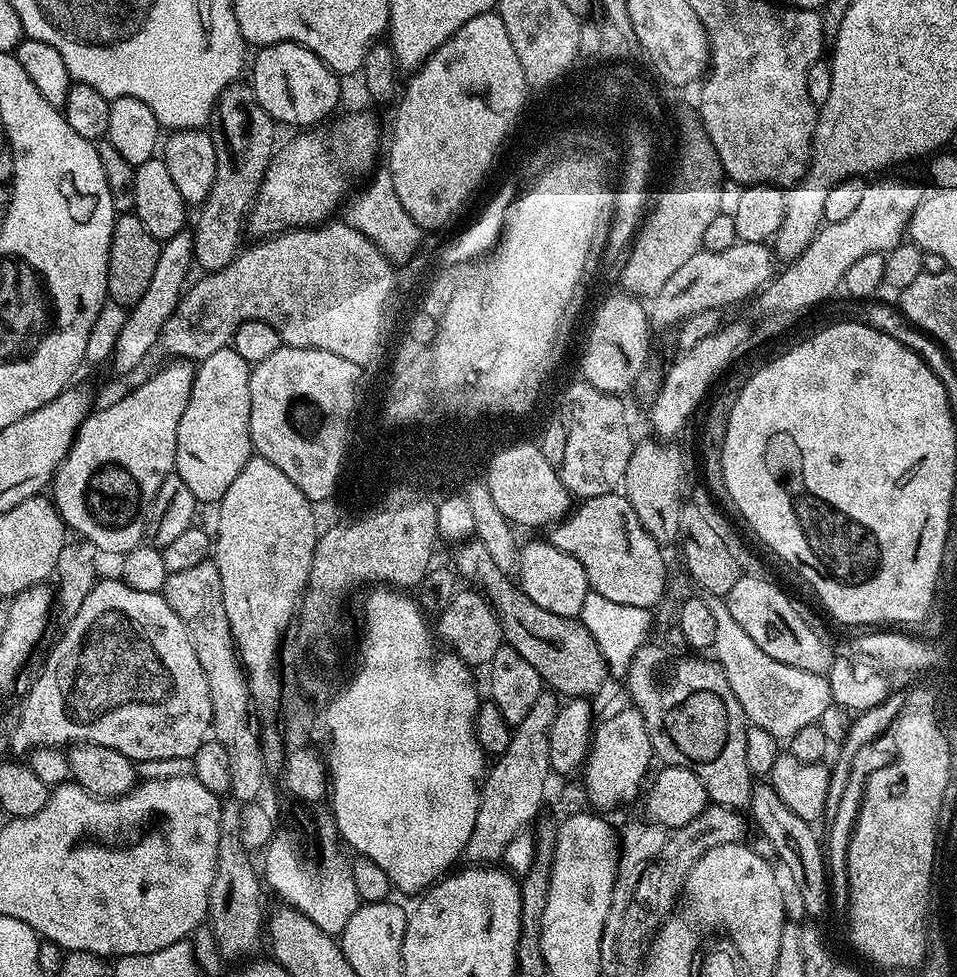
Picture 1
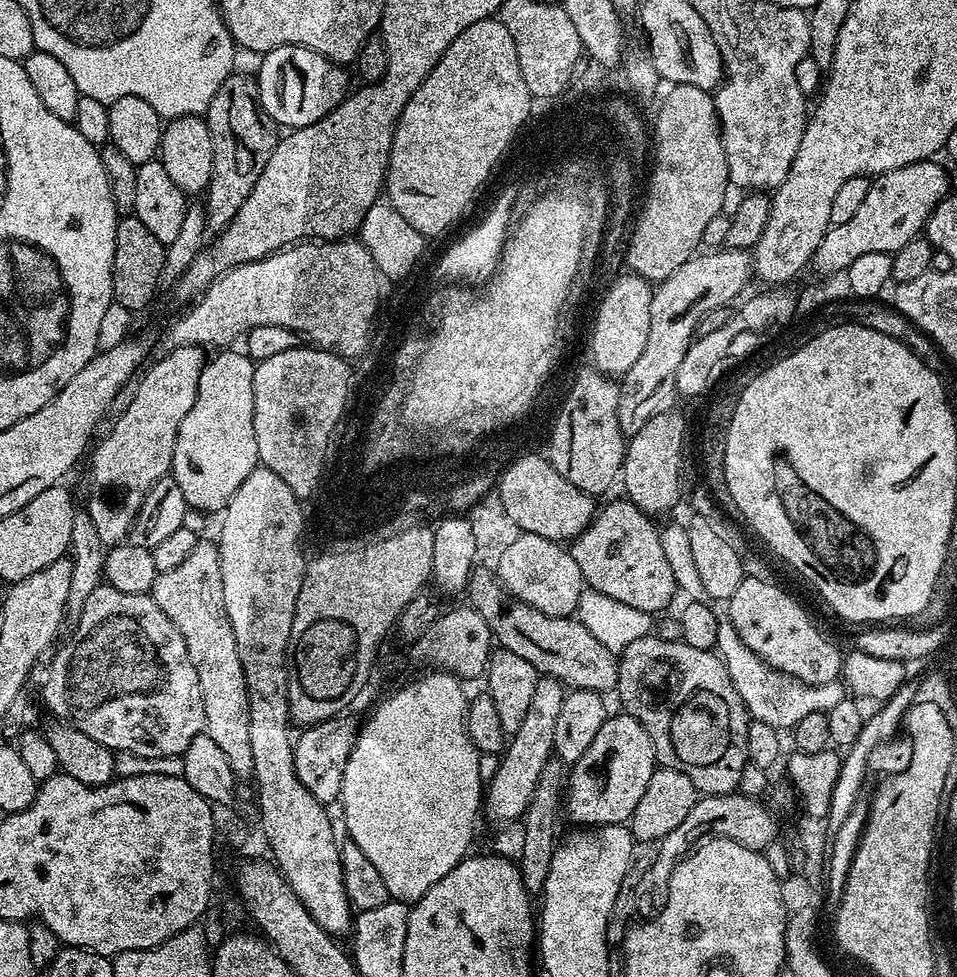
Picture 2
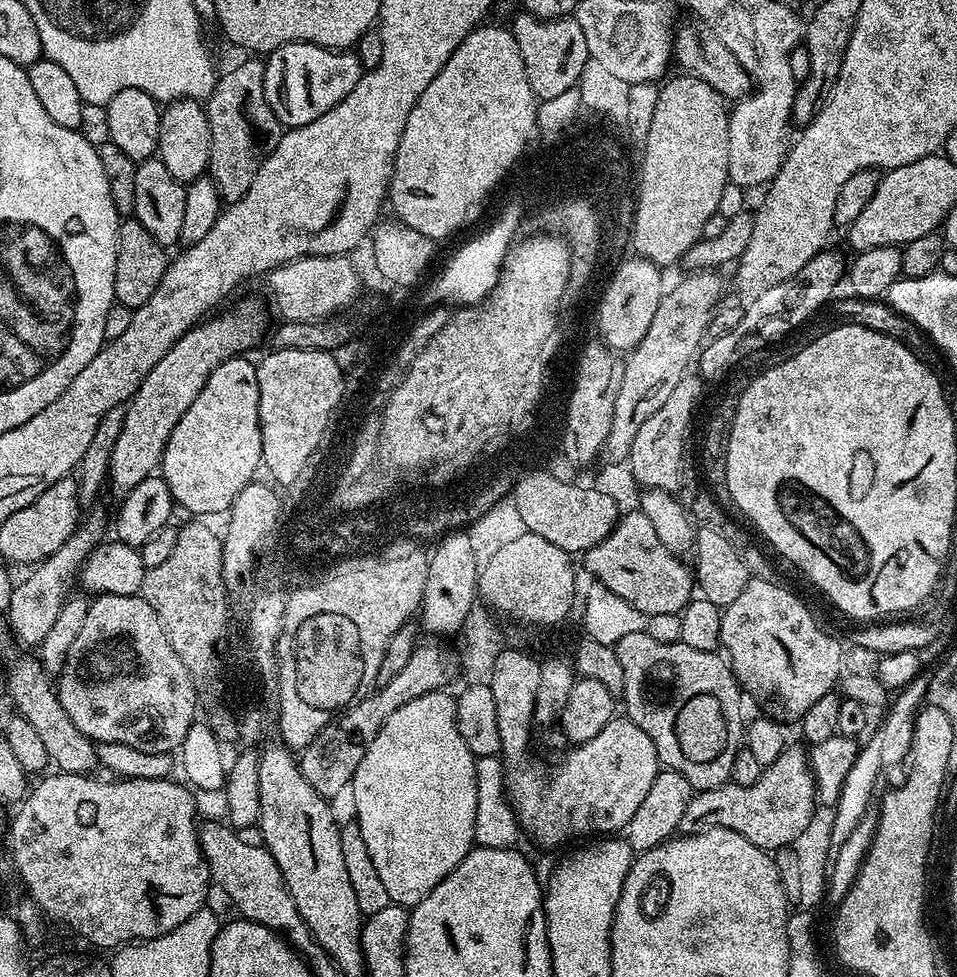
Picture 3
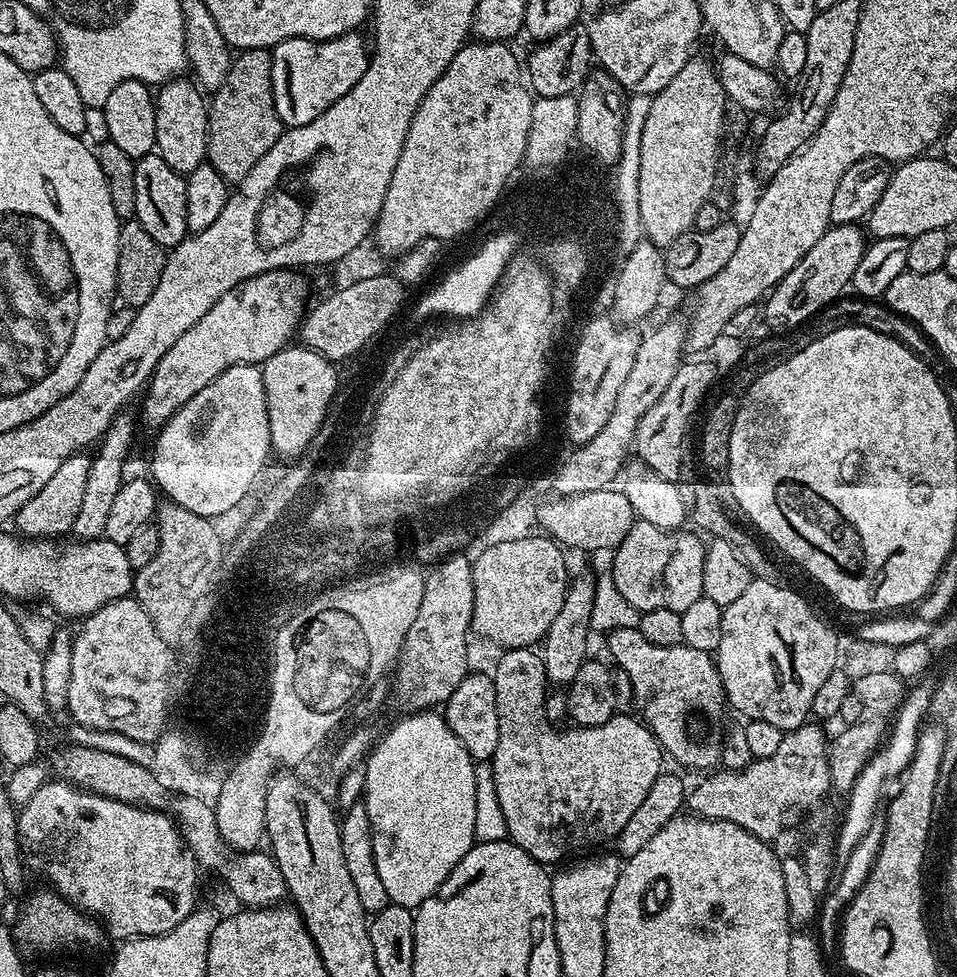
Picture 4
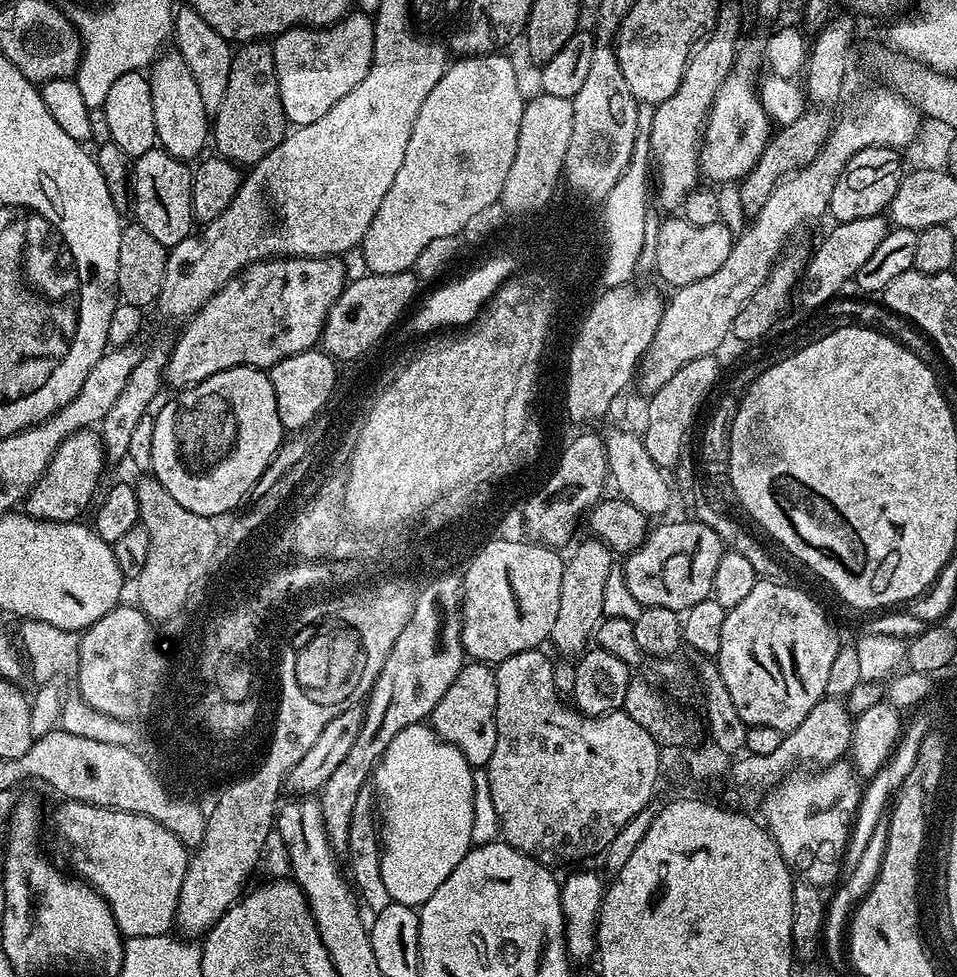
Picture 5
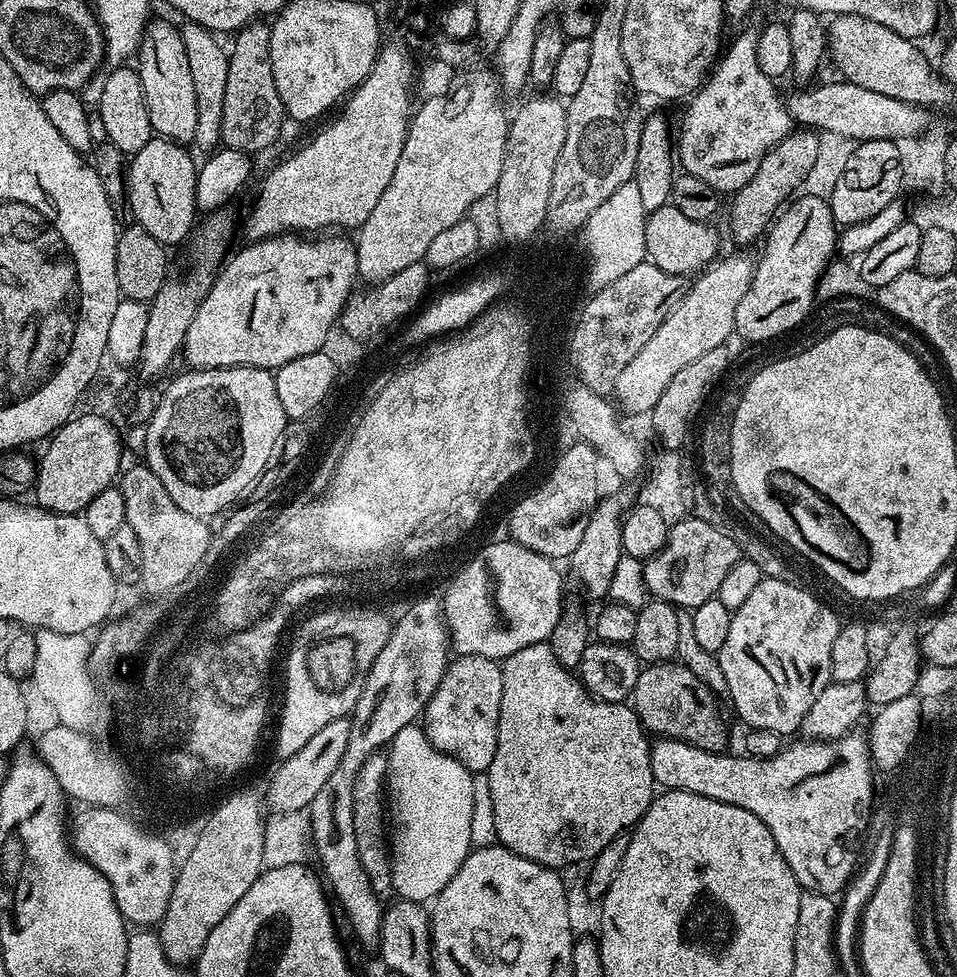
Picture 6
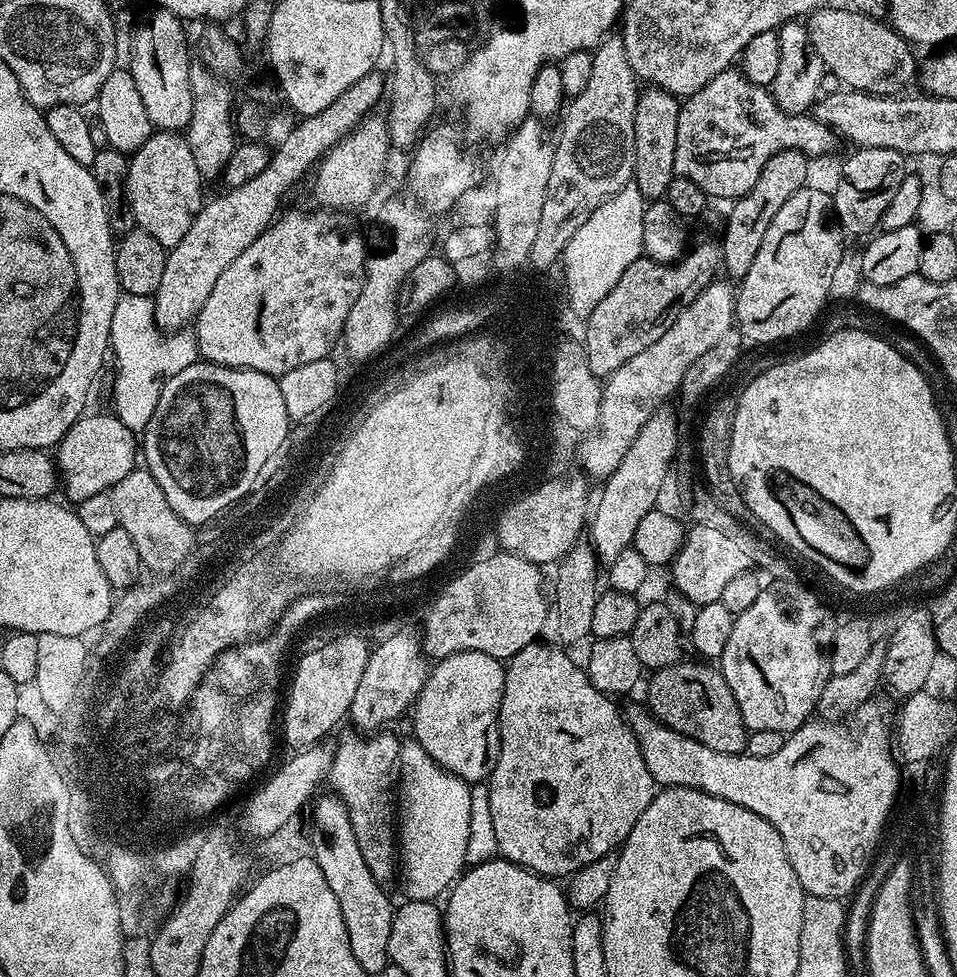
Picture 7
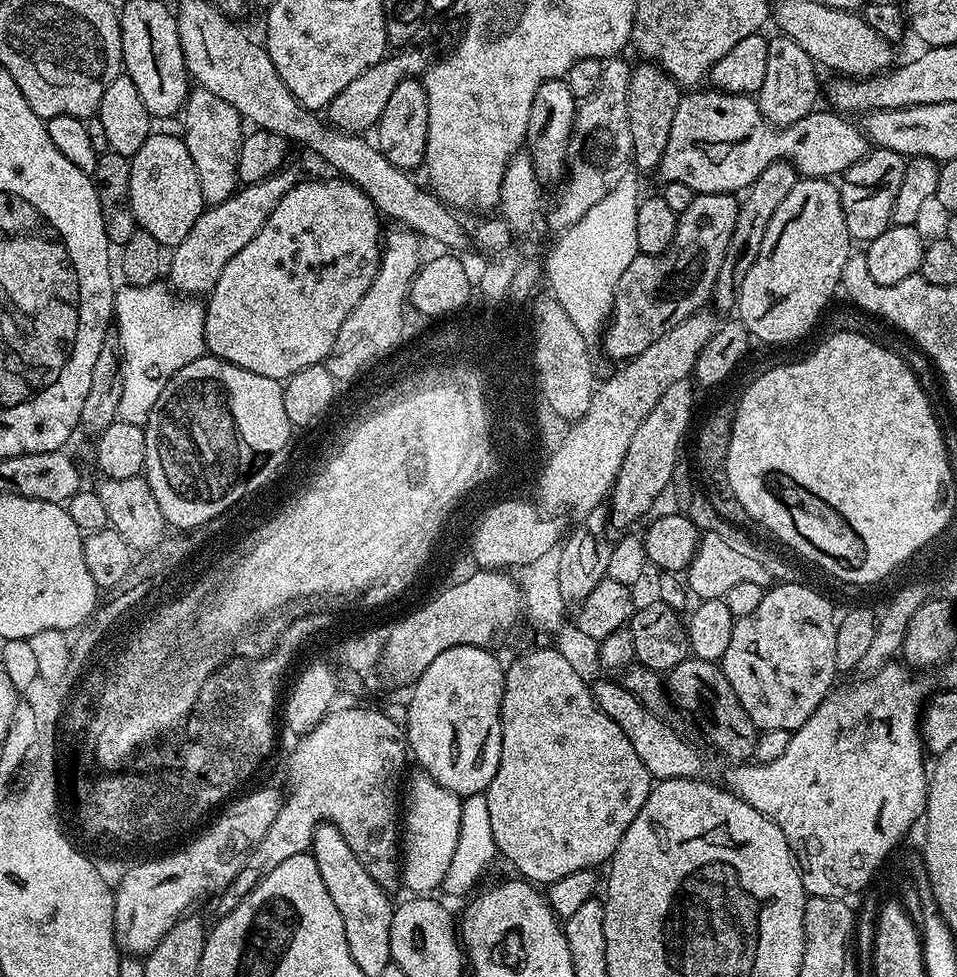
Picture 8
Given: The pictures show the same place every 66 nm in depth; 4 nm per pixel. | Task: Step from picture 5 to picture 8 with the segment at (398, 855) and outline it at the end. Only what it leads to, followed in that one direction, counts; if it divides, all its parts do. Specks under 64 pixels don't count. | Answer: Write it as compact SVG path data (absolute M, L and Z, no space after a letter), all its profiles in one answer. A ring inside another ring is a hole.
M419 774L412 780L412 785L408 788L408 805L403 805L402 808L402 884L406 889L409 888L409 893L412 894L432 894L435 888L439 889L446 876L446 869L450 866L450 858L454 858L454 846L458 844L458 834L460 833L460 823L462 822L462 810L460 809L462 800L461 797L455 796L449 788L443 788L440 783L433 780L427 774Z

